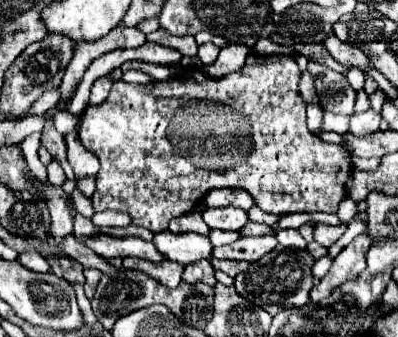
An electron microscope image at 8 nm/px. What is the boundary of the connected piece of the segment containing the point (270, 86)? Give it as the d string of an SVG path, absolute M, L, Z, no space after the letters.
M249 54L247 62L241 70L231 72L223 78L211 78L211 76L205 76L203 72L199 72L197 68L187 68L183 74L179 74L167 82L149 82L145 86L143 84L115 82L111 86L107 100L103 104L89 106L83 112L81 124L79 124L79 138L81 138L83 146L89 152L93 152L101 162L101 170L97 174L97 192L91 198L93 210L95 212L101 212L101 210L127 212L133 218L133 224L139 224L139 226L151 230L153 234L159 234L159 232L167 230L167 226L173 218L191 212L209 190L213 190L213 188L241 188L241 190L247 190L251 194L251 198L255 198L255 204L261 210L271 212L271 214L289 214L289 212L331 212L331 214L335 214L339 202L347 194L345 188L347 188L347 180L351 176L351 154L343 144L327 144L317 134L311 134L307 130L307 122L305 122L307 102L299 94L299 78L301 78L301 72L299 72L297 62L293 58Z

